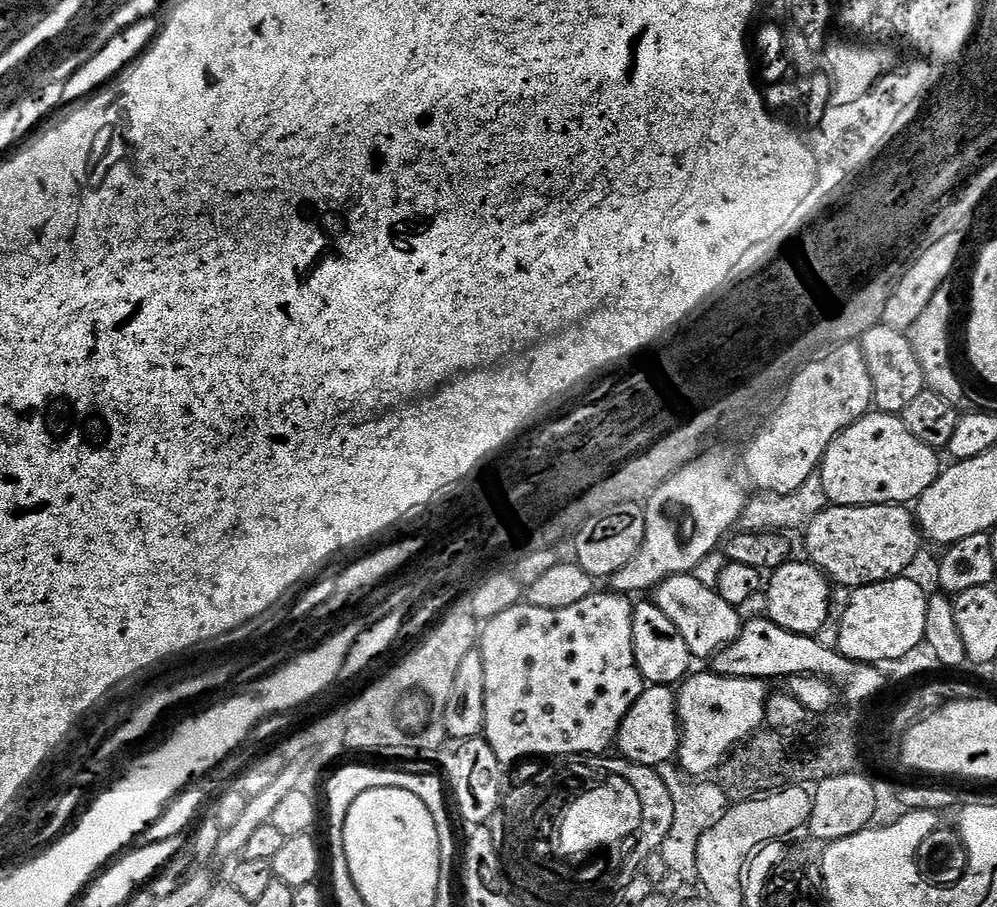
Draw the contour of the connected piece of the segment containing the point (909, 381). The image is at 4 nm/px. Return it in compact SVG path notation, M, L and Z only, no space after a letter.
M877 322L872 328L861 332L858 343L865 359L866 370L870 374L872 387L872 403L875 411L903 414L906 405L918 394L926 391L922 368L914 358L914 350L910 346L907 335L884 322Z

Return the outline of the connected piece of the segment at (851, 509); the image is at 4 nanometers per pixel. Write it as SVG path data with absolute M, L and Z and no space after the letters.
M871 504L870 506L842 506L841 508L829 506L821 510L821 512L814 517L806 527L803 529L804 534L804 548L808 551L807 559L815 568L819 568L833 585L841 584L845 590L853 588L861 588L867 584L877 584L883 580L892 580L896 576L905 575L909 571L908 567L916 560L916 555L920 552L920 540L922 541L922 533L919 524L916 523L915 515L903 504Z

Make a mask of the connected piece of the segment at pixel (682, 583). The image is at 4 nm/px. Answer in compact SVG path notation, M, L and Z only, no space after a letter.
M685 574L682 576L671 576L654 589L654 603L674 626L682 634L682 638L688 640L688 645L693 657L697 661L711 661L717 652L721 652L726 645L738 638L742 627L742 619L738 613L737 605L726 602L711 583L703 584L699 575Z

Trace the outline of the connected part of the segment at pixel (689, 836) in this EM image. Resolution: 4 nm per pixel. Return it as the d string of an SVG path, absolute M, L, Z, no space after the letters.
M675 761L660 764L657 772L666 784L674 803L674 823L670 826L670 833L667 834L667 838L659 850L660 859L662 858L665 866L684 883L695 885L698 882L698 842L710 826L721 820L722 814L730 806L730 801L719 783L712 780L686 779Z

